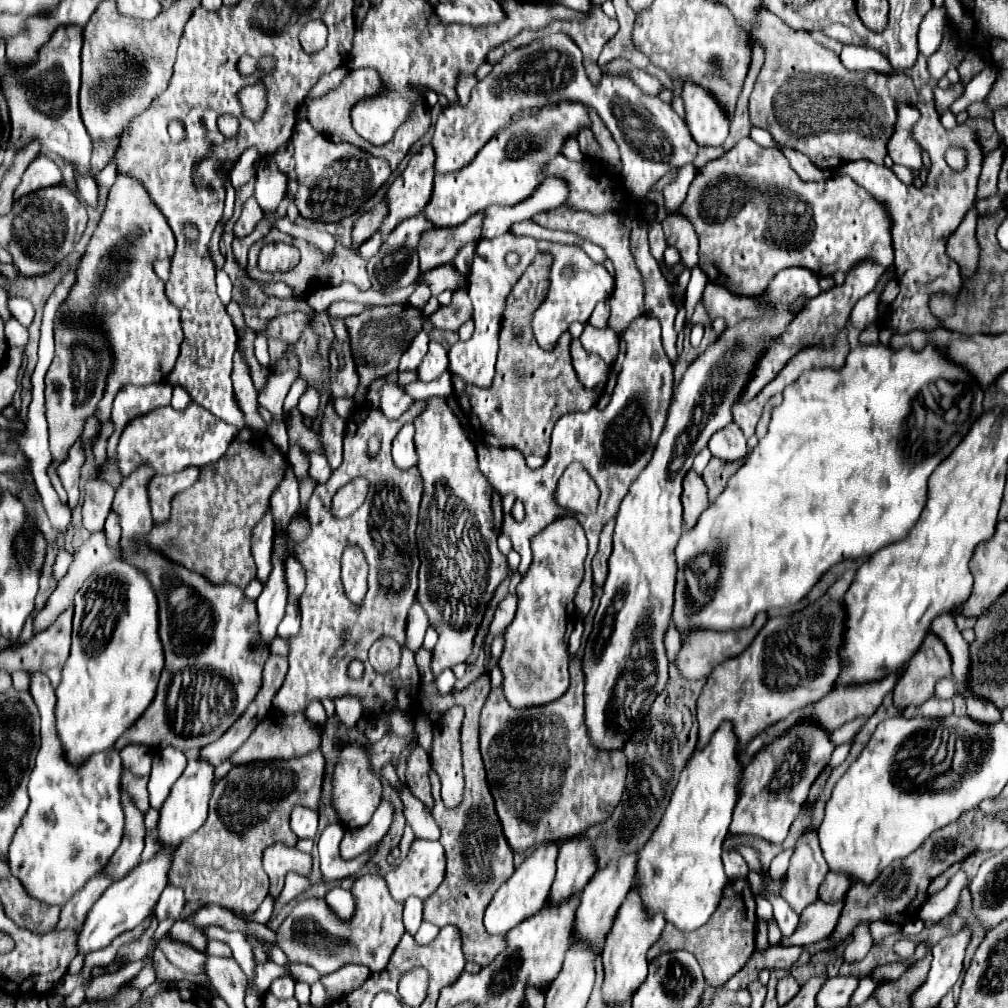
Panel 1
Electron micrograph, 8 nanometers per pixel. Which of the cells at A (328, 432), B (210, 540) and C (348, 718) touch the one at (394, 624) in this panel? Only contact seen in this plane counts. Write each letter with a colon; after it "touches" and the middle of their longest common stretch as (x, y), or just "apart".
A: touches (345, 430)
B: touches (277, 488)
C: touches (357, 696)

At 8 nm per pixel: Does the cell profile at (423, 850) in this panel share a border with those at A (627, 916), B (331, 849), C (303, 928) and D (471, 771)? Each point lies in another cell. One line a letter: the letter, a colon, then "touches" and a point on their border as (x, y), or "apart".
A: apart
B: apart
C: touches (389, 890)
D: touches (444, 870)

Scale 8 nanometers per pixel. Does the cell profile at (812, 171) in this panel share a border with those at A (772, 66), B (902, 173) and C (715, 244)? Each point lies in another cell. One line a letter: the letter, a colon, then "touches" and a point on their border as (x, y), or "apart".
A: touches (806, 155)
B: apart
C: touches (797, 173)

